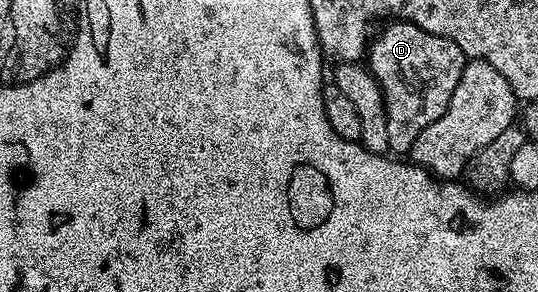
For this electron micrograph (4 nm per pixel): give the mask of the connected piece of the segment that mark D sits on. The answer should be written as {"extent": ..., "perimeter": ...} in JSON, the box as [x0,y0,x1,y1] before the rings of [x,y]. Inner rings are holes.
{"extent":[365,19,465,155],"perimeter":[[[391,19],[383,27],[380,33],[378,30],[374,34],[365,61],[385,99],[389,150],[395,155],[407,155],[413,143],[417,143],[417,135],[421,135],[429,123],[437,123],[437,119],[447,113],[449,99],[453,99],[453,91],[457,91],[461,79],[465,58],[457,43],[433,35],[412,21]]]}

